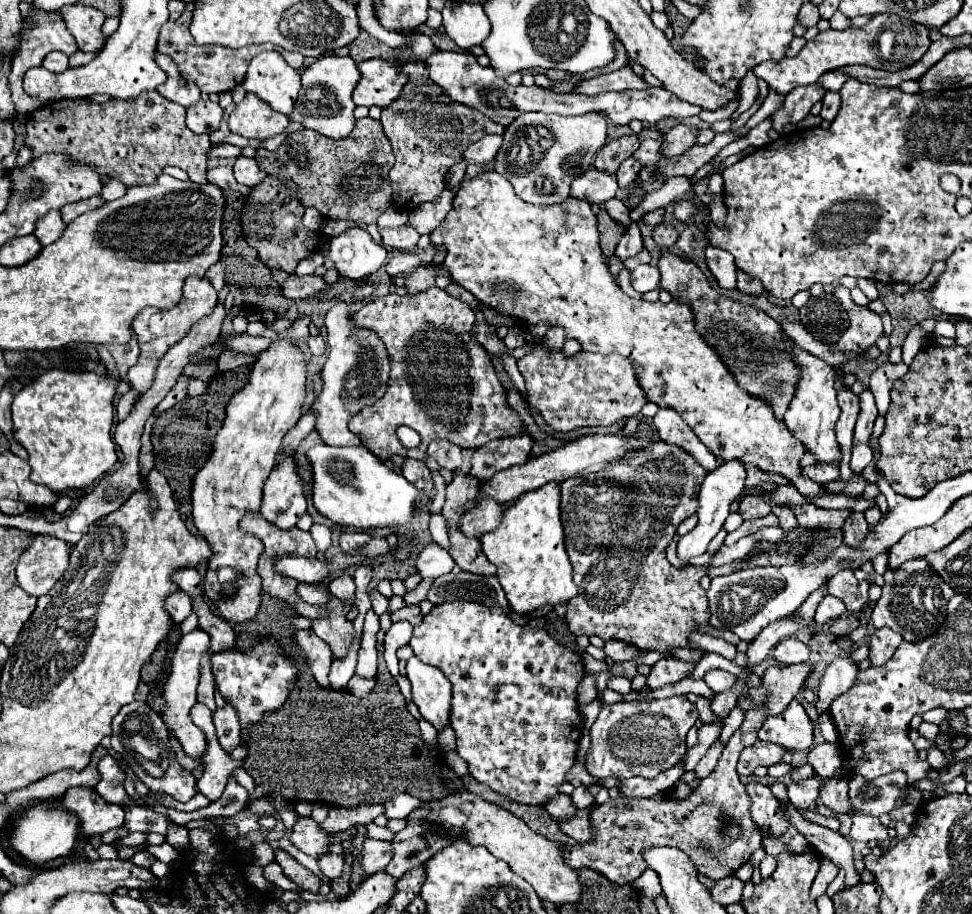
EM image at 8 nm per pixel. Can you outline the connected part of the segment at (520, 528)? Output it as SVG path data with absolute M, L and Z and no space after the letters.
M551 482L533 492L525 492L505 510L501 524L493 532L481 536L481 548L489 562L497 566L497 578L515 612L531 614L543 606L567 604L577 596L571 562L563 544L559 484Z

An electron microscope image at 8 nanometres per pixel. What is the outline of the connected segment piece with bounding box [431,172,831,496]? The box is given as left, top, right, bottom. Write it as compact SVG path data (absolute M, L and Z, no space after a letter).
M487 172L487 174L481 174L477 178L465 178L461 182L461 188L457 190L457 196L453 200L453 208L451 212L445 216L445 222L441 222L441 226L437 226L437 230L433 230L431 234L431 242L433 244L443 244L447 248L447 258L443 262L443 266L449 268L451 272L451 278L453 282L457 282L459 286L463 286L465 290L469 290L471 294L475 294L483 304L503 312L503 314L511 314L511 316L517 316L525 322L525 326L533 326L533 324L539 324L539 322L551 322L553 326L563 326L565 332L567 332L567 338L575 338L583 344L583 350L585 352L601 352L601 354L621 354L621 356L627 356L635 368L637 368L637 376L639 376L639 384L645 388L647 396L651 402L659 404L659 406L669 406L669 408L675 408L681 418L691 426L691 430L697 434L697 438L721 460L733 460L733 458L741 458L743 462L747 464L753 464L757 468L761 468L763 472L771 472L771 474L781 474L785 476L803 496L827 496L831 494L823 484L815 482L815 480L809 480L801 474L801 456L805 454L805 444L799 442L793 432L785 426L785 420L779 420L775 418L773 414L773 408L769 406L769 402L765 402L763 398L753 398L751 394L745 394L745 390L741 390L741 386L737 386L737 380L733 378L733 374L729 374L729 368L725 366L725 362L721 362L721 358L717 358L717 352L713 350L713 346L709 346L701 334L697 334L695 330L695 314L693 314L693 308L687 304L687 302L681 302L677 298L673 298L669 304L663 304L663 302L645 302L645 300L637 300L637 298L629 298L621 288L619 284L615 282L613 274L609 272L609 266L607 266L607 260L605 260L605 254L599 246L599 232L597 232L597 218L595 214L591 212L591 206L589 202L583 202L581 198L573 198L569 196L565 202L557 204L557 206L533 206L521 198L517 198L513 186L509 186L509 180L503 178L501 174L497 172Z

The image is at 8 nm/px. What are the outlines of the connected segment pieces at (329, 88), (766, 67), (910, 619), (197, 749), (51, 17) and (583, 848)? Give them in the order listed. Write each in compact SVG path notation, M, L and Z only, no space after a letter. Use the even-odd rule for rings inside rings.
M351 56L319 58L301 76L301 94L289 118L303 124L305 128L321 132L323 136L331 136L331 138L347 136L347 132L351 132L355 126L355 116L353 116L355 104L351 100L351 92L357 82L359 82L359 70L357 70L357 62Z
M879 14L873 16L865 26L861 28L849 28L843 32L837 30L825 30L819 32L813 40L809 40L803 50L795 58L783 58L781 62L761 62L753 68L757 78L763 78L769 88L787 94L789 90L805 84L813 84L819 80L821 74L849 66L849 64L863 64L879 70L897 72L901 68L913 66L923 58L923 54L931 46L929 28L921 26L917 22L909 22L897 14Z
M913 558L897 570L887 570L883 574L883 580L883 594L871 614L873 624L877 628L889 626L891 630L901 632L909 642L917 642L935 634L947 616L947 602L955 590L939 574L933 574L933 570L929 570L929 562L925 562L925 558Z
M193 630L189 634L185 634L181 638L181 642L177 644L177 650L175 650L175 656L173 656L173 664L171 664L171 674L165 682L165 688L163 688L163 696L165 696L165 708L163 712L159 712L163 716L163 722L169 730L169 734L175 734L185 750L187 756L199 756L203 754L205 750L205 744L207 740L205 734L191 722L191 716L189 716L189 710L191 706L197 702L195 700L195 694L197 694L197 686L199 686L199 678L201 678L201 658L209 652L209 634L205 634L203 630Z
M31 6L27 18L37 18L37 26L29 26L29 30L25 30L25 34L21 36L21 50L17 50L15 58L13 58L13 70L9 74L9 88L13 92L13 104L17 106L19 114L29 116L33 110L49 104L47 101L41 100L33 96L25 96L23 94L23 74L31 68L31 66L39 66L43 62L43 58L53 52L53 50L61 50L63 54L73 54L77 50L77 44L73 40L73 36L69 34L69 30L65 28L65 22L55 14L55 12L45 12L45 10L37 10L37 6Z
M749 710L741 728L729 738L715 770L701 780L699 788L681 802L669 802L665 798L633 798L629 806L621 800L609 798L605 804L595 804L589 808L591 820L591 840L565 844L563 846L563 860L571 868L591 868L601 872L613 884L631 884L645 872L645 858L643 852L653 846L673 846L689 854L693 866L699 874L705 874L711 880L721 880L735 870L749 862L755 850L761 848L761 834L755 832L755 822L749 814L749 796L741 784L737 774L737 760L741 750L753 746L757 740L757 732L765 722L765 710ZM725 818L735 820L743 826L743 838L735 840L731 846L721 848L721 826Z

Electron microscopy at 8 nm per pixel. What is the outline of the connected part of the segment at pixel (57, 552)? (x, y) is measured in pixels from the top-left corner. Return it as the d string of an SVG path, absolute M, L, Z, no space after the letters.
M37 536L16 568L19 585L36 598L47 594L69 566L69 548L53 536Z

